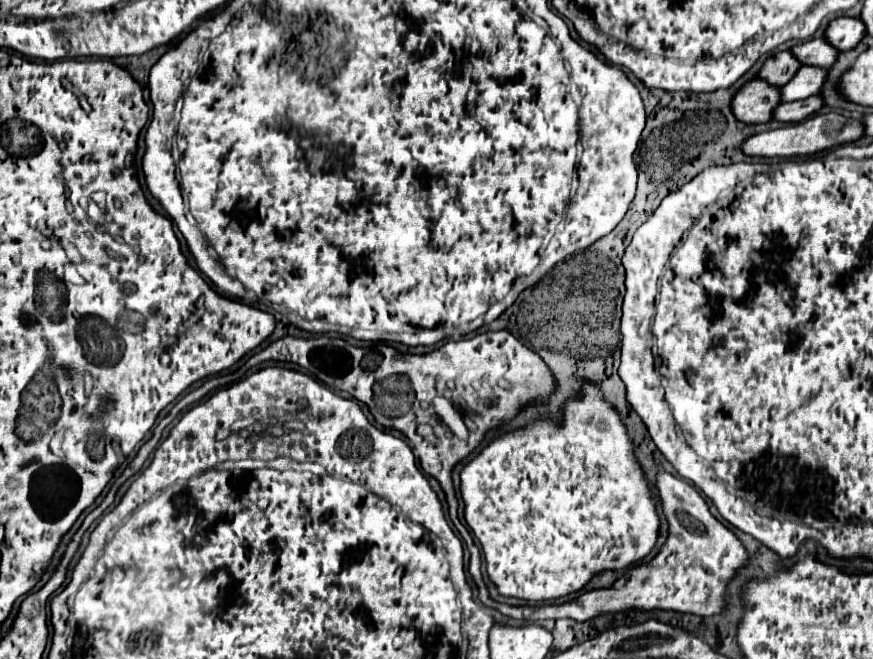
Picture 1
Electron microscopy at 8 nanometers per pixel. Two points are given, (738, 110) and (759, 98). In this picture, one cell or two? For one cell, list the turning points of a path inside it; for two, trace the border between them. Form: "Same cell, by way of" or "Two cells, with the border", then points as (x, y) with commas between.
Same cell, by way of (745, 101)

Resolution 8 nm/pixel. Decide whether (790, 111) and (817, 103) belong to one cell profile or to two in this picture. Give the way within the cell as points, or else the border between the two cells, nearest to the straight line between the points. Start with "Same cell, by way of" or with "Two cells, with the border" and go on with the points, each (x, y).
Same cell, by way of (796, 112)

